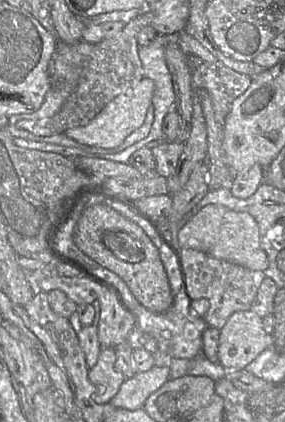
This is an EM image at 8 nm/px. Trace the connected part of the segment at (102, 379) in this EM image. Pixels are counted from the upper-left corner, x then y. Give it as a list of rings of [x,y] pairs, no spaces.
[[[103,348],[96,365],[89,369],[88,378],[94,386],[93,399],[97,404],[109,403],[126,380],[116,369],[116,360],[115,348]]]

